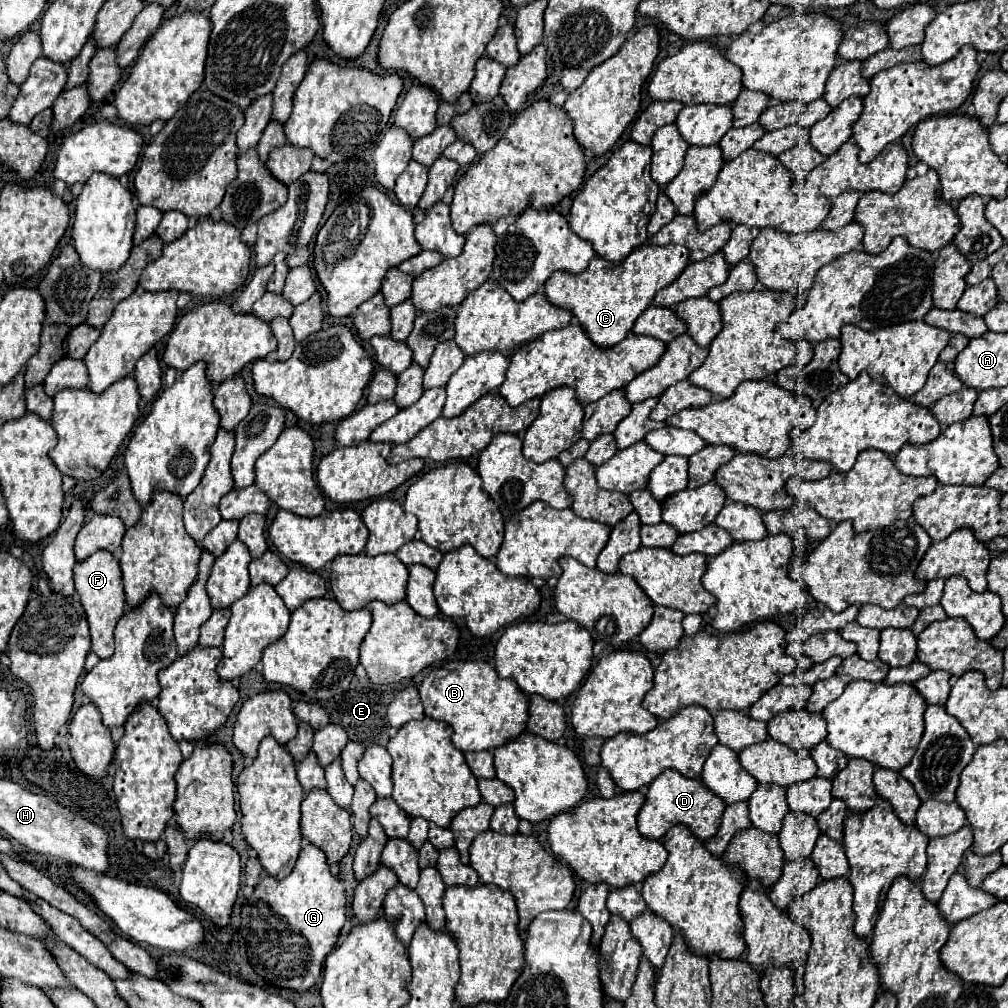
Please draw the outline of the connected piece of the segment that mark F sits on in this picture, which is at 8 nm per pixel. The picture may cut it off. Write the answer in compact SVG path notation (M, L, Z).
M97 550L85 560L77 562L75 568L75 590L81 596L81 604L87 614L89 630L91 630L91 650L99 658L109 658L113 654L113 630L121 614L125 612L125 592L121 582L121 566L119 560L109 550Z

